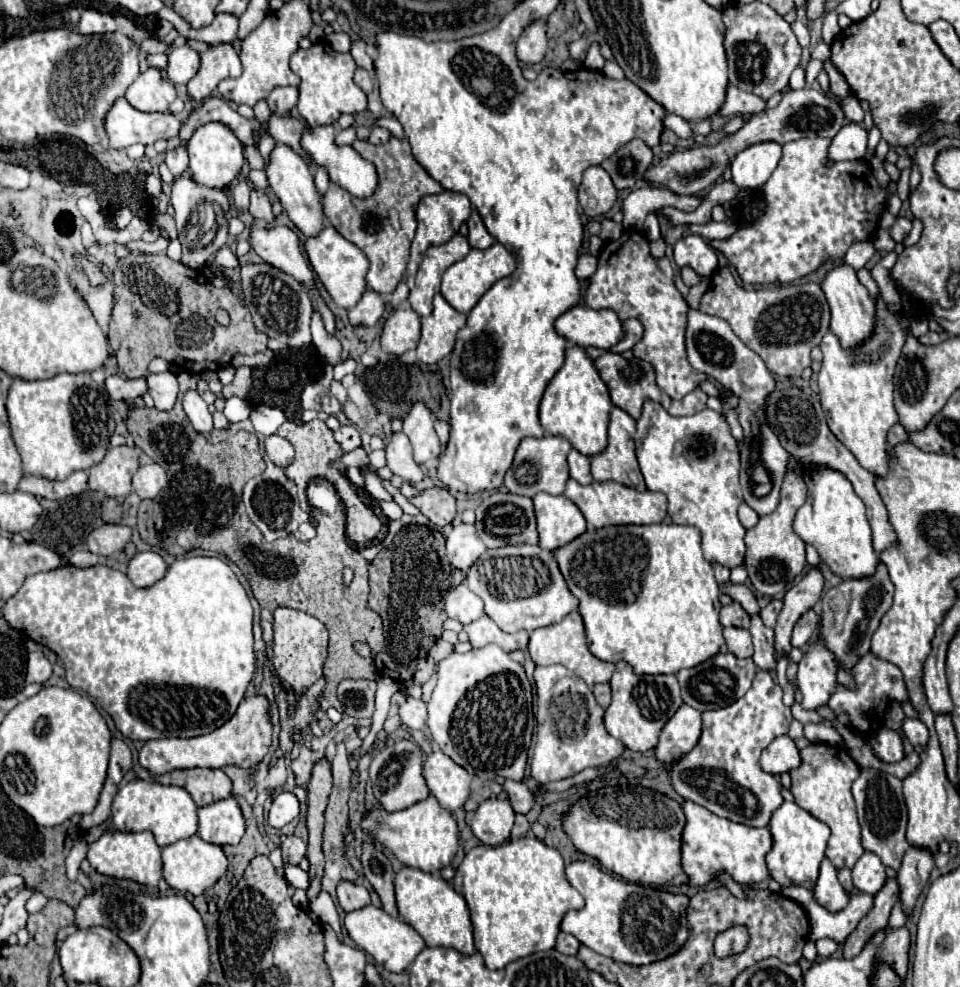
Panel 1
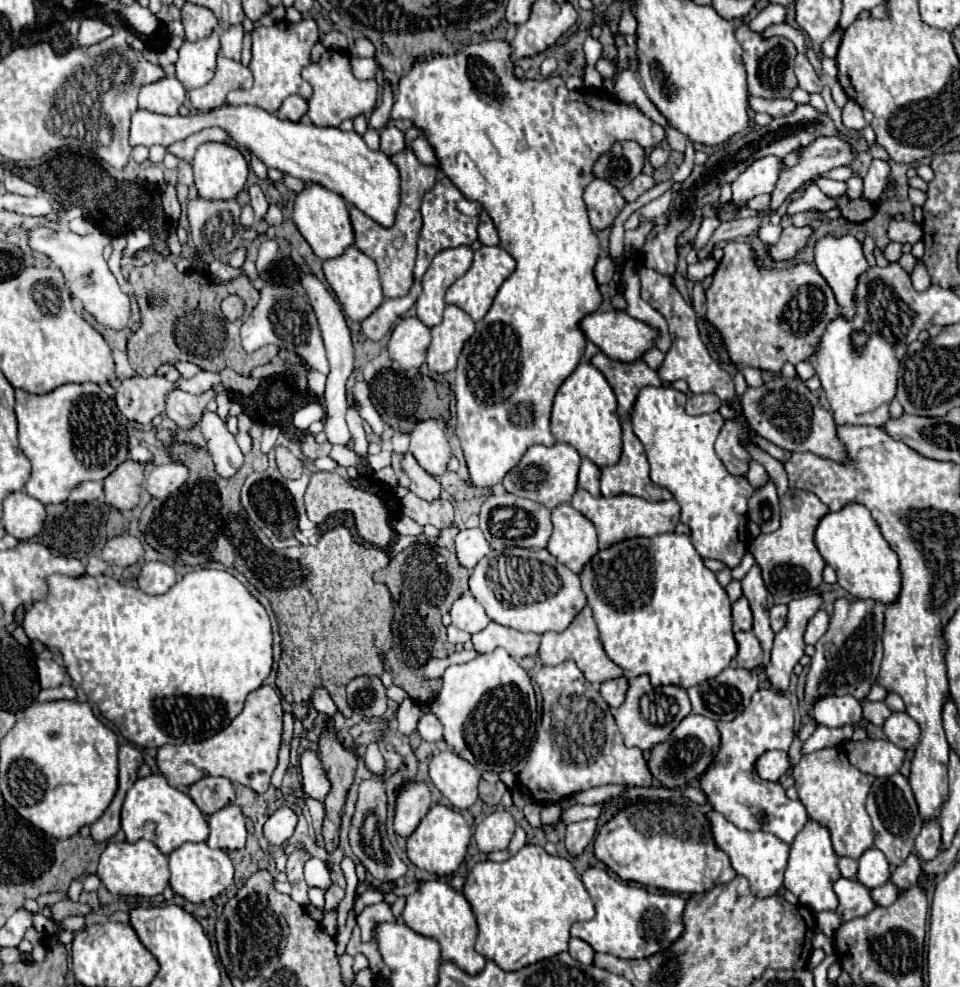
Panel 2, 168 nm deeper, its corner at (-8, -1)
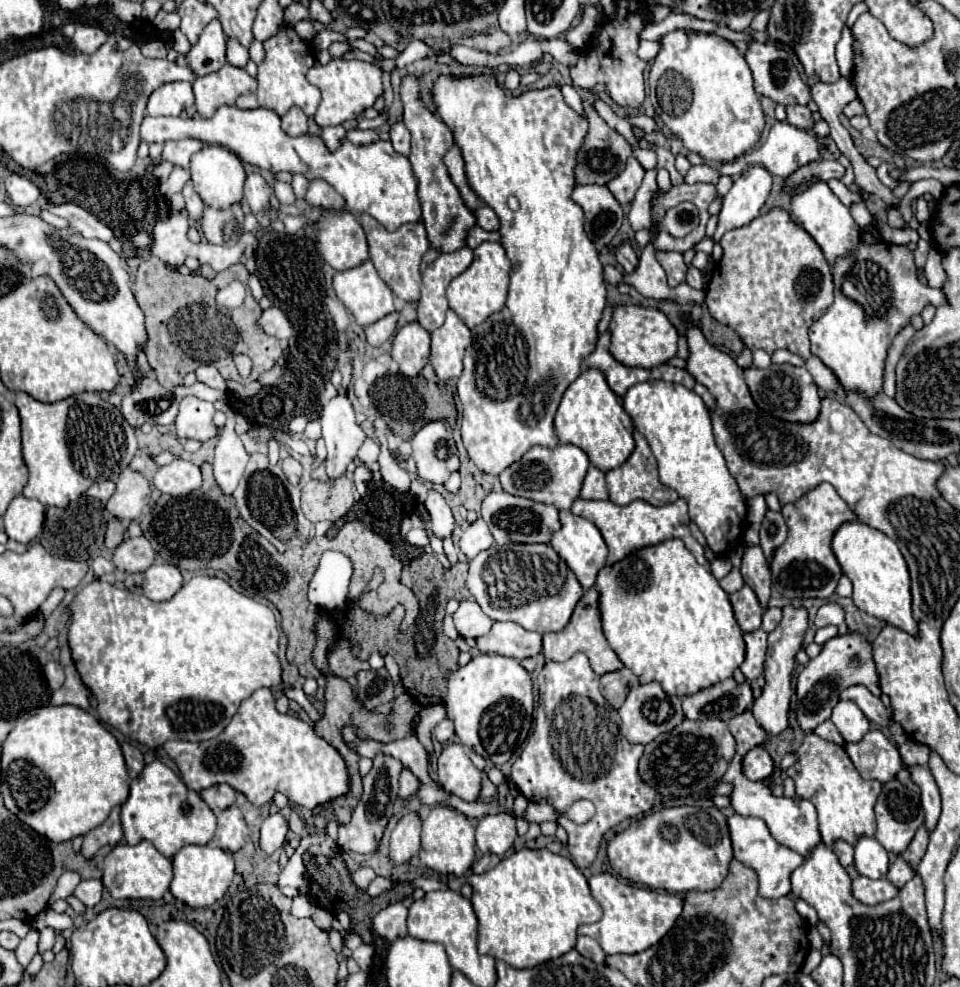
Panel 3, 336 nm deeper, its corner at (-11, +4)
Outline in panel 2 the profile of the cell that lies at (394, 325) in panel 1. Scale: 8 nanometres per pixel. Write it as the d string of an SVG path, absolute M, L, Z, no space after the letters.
M404 317L390 335L388 353L390 359L398 361L402 369L418 369L426 361L428 345L430 329L418 317Z

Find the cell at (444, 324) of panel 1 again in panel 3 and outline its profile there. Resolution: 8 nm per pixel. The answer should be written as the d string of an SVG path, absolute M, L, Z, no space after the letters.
M447 310L447 320L443 322L443 326L431 332L429 361L441 380L461 376L463 370L461 360L469 344L471 344L469 326L453 310Z

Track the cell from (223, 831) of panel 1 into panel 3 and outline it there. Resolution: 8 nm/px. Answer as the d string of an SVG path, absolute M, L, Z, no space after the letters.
M235 804L217 812L217 832L213 838L213 846L237 852L245 846L245 838L247 838L247 824L243 820L241 810Z

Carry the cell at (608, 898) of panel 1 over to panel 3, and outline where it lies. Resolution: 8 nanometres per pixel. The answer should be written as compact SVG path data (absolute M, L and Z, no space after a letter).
M609 872L593 874L589 878L589 888L593 898L601 904L603 916L595 924L579 926L579 934L591 936L599 942L605 954L637 954L657 944L675 924L683 910L683 898L669 892L659 892L651 888L641 888L627 884L611 876Z

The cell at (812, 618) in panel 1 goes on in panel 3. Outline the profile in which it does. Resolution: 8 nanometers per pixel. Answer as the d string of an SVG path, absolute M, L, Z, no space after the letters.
M827 602L827 604L823 604L823 606L819 608L813 624L815 624L817 628L825 628L825 626L831 626L831 624L833 624L833 626L841 626L841 624L843 624L843 618L845 618L843 608L841 608L839 604Z

